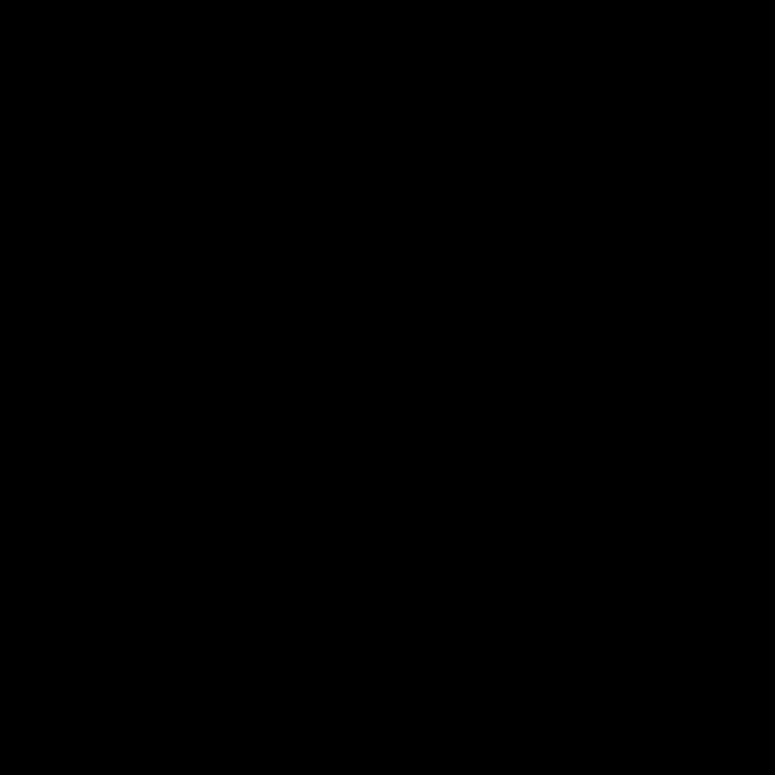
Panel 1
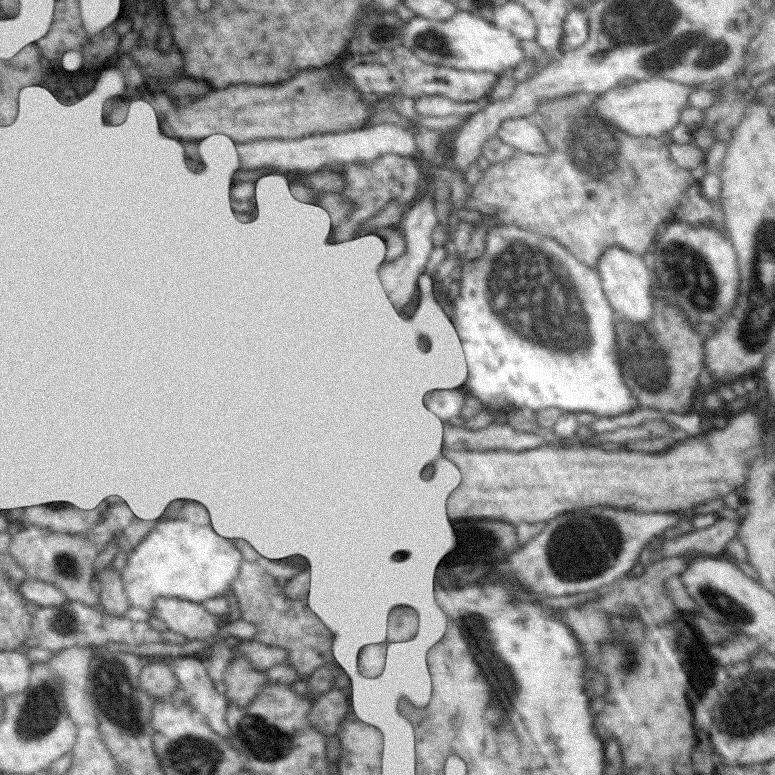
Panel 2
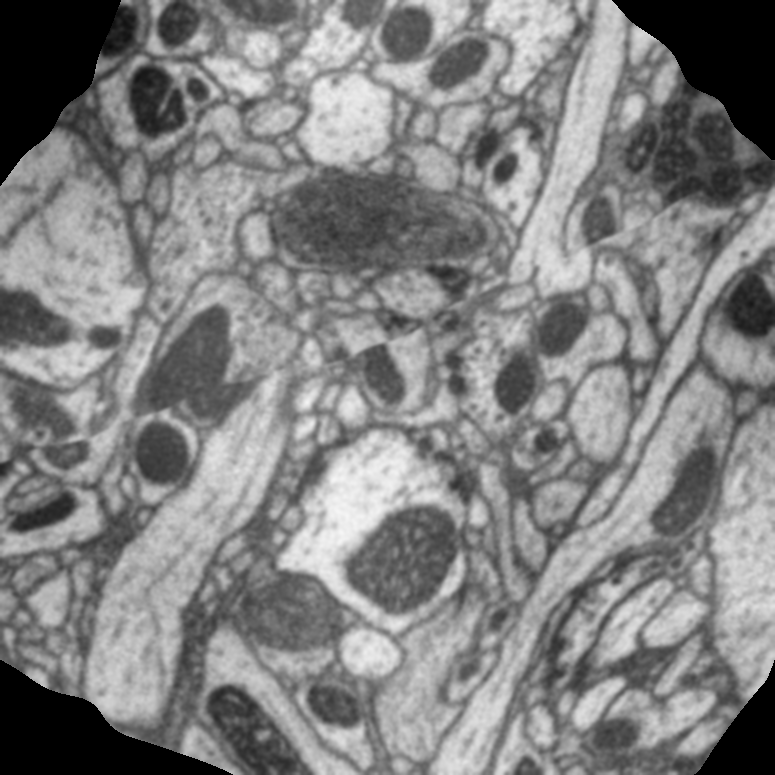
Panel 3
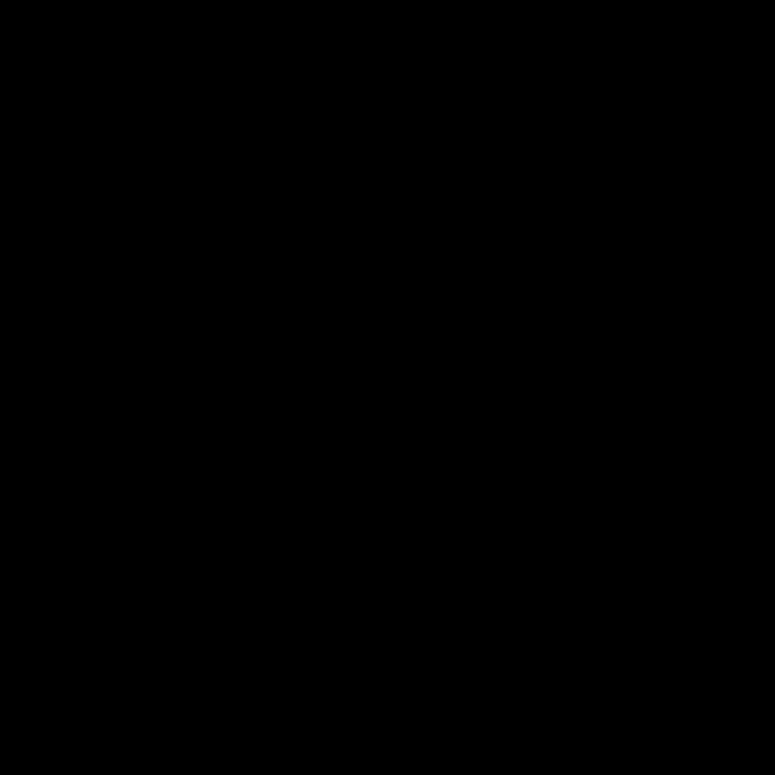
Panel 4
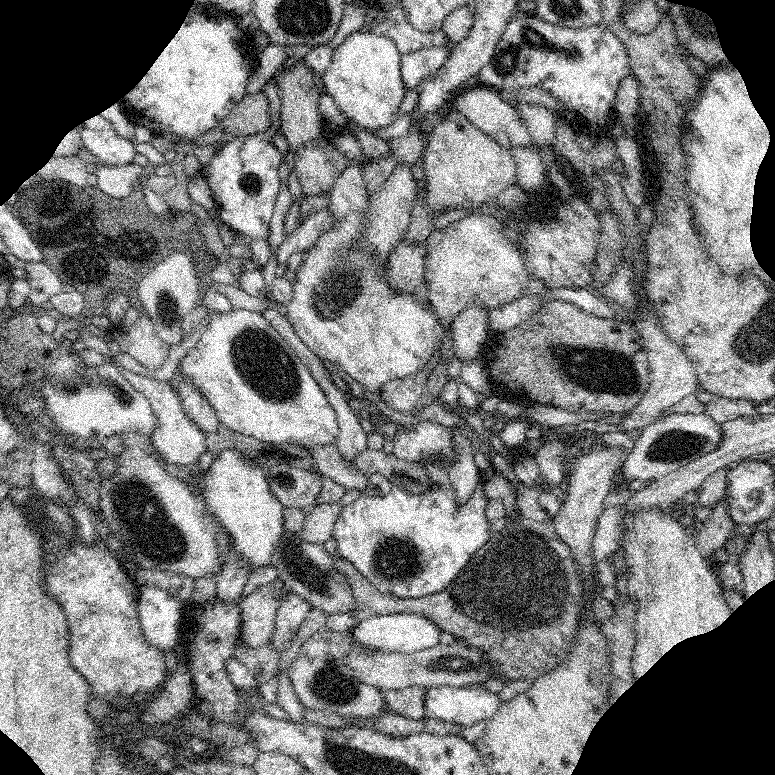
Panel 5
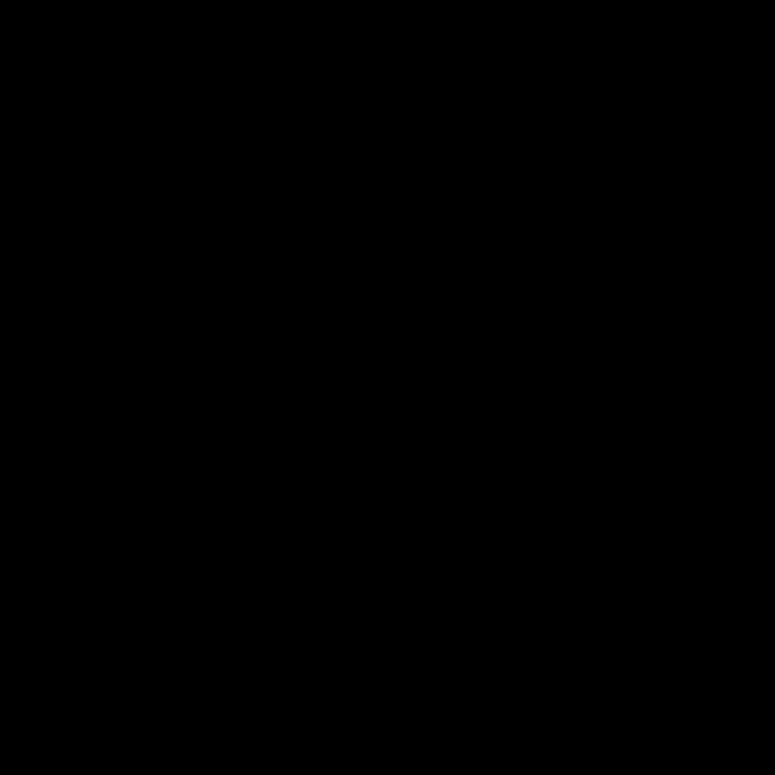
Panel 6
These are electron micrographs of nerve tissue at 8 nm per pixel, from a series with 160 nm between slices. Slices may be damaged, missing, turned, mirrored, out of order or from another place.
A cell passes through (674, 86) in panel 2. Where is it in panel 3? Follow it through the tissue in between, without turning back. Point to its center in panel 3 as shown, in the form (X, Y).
(671, 495)

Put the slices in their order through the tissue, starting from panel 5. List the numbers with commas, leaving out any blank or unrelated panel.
5, 3, 2

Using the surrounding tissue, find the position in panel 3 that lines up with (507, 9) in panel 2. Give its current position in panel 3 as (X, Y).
(614, 692)

